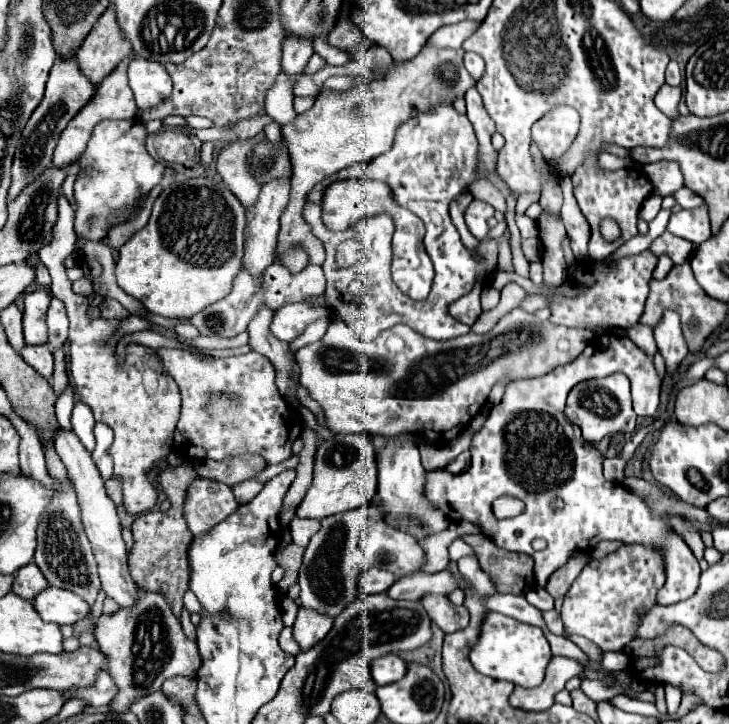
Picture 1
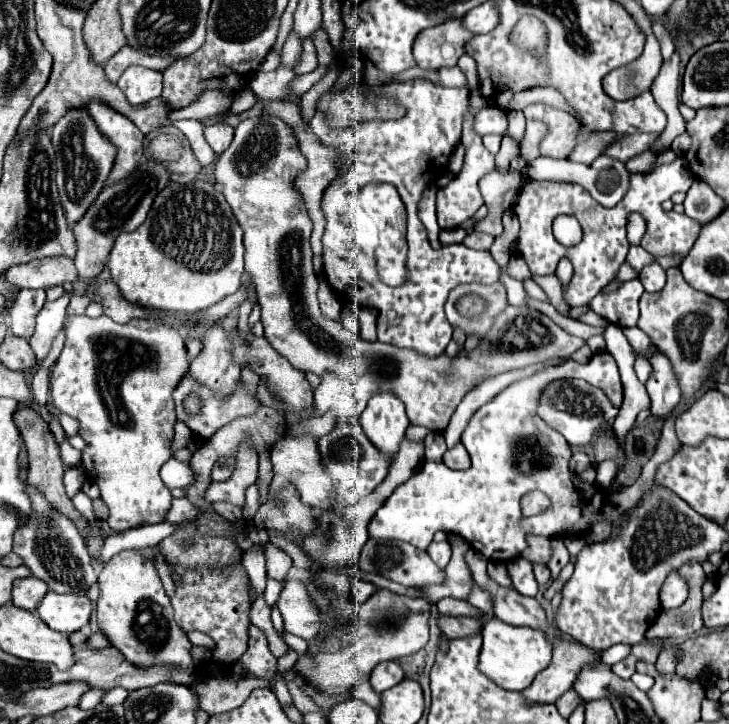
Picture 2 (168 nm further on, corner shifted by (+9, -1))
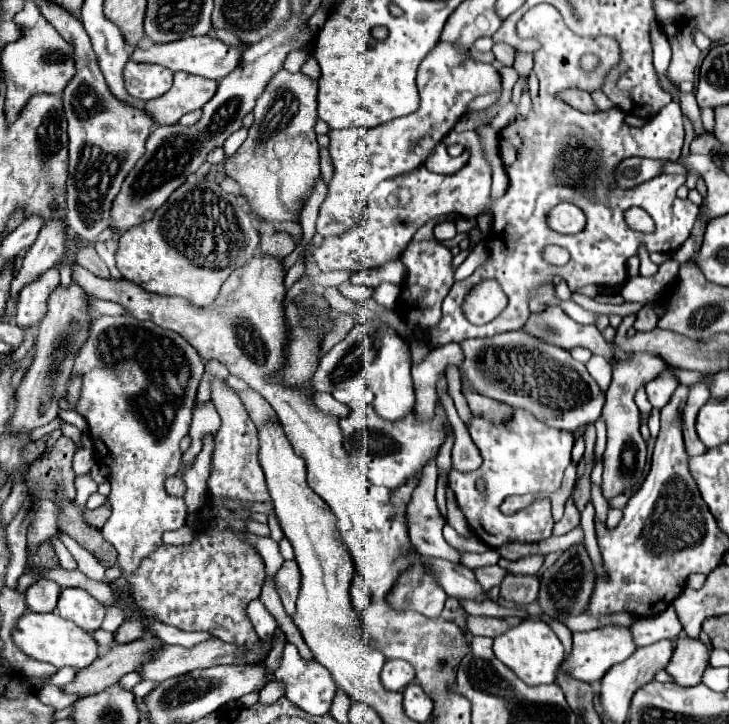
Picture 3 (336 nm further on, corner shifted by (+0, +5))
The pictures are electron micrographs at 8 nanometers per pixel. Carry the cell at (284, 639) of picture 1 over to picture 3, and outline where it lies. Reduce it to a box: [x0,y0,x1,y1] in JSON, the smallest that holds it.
[259,681,285,703]

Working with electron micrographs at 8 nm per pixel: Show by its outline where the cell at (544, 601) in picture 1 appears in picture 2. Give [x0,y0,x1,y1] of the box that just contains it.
[508,557,538,597]

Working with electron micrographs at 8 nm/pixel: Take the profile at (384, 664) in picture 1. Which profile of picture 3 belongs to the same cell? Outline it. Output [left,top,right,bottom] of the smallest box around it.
[381,659,415,691]

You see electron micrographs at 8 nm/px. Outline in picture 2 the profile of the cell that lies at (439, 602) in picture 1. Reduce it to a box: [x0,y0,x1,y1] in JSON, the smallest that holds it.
[438,617,482,639]

